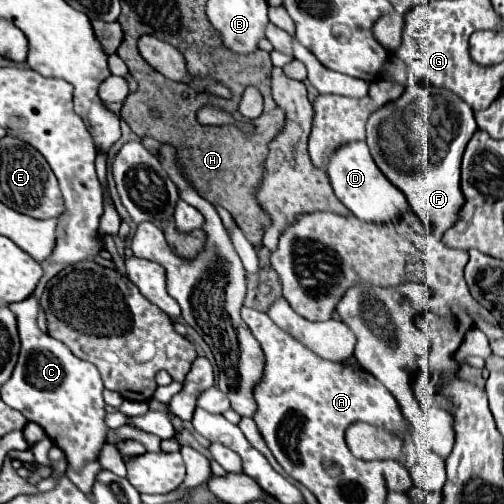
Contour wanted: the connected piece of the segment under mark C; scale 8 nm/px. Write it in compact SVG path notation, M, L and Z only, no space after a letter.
M31 294L27 300L13 302L7 306L11 308L11 312L17 318L21 352L19 352L19 362L13 370L13 376L1 388L3 402L7 402L11 408L19 410L29 422L39 424L45 430L45 434L53 440L53 444L65 452L67 464L73 470L81 470L87 462L97 462L103 446L107 444L107 432L109 432L109 426L105 424L107 412L105 412L105 402L103 402L103 380L99 376L99 370L95 368L95 364L73 356L63 342L53 340L47 332L39 330L39 326L37 326L39 302L37 302L35 294Z

